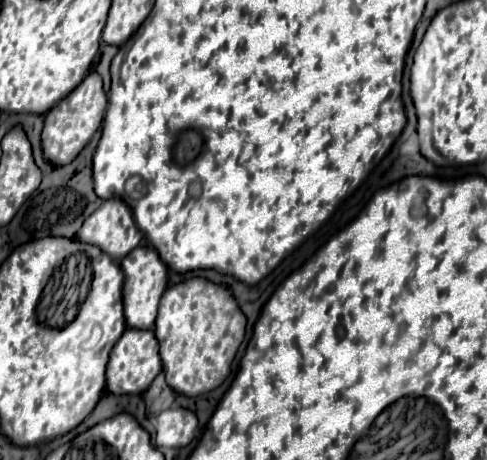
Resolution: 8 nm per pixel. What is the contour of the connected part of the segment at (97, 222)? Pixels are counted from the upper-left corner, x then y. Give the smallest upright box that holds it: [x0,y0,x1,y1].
[77,199,143,263]

